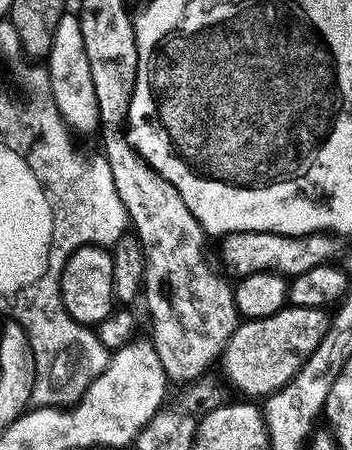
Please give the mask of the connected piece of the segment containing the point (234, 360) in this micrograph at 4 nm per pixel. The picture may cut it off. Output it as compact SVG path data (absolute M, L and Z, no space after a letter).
M288 305L272 317L239 322L220 360L220 367L226 370L225 378L246 394L243 396L273 395L302 368L304 361L319 347L330 328L330 320L331 316L325 308L307 309Z

